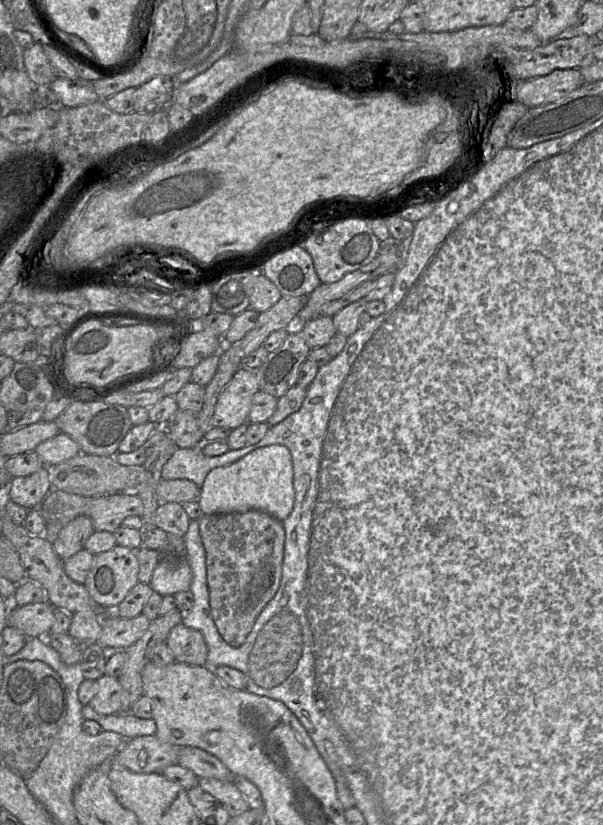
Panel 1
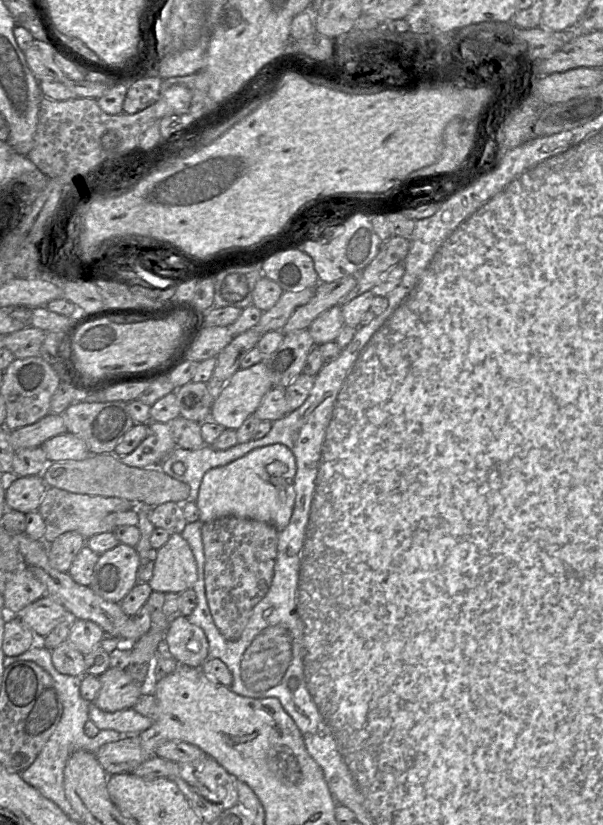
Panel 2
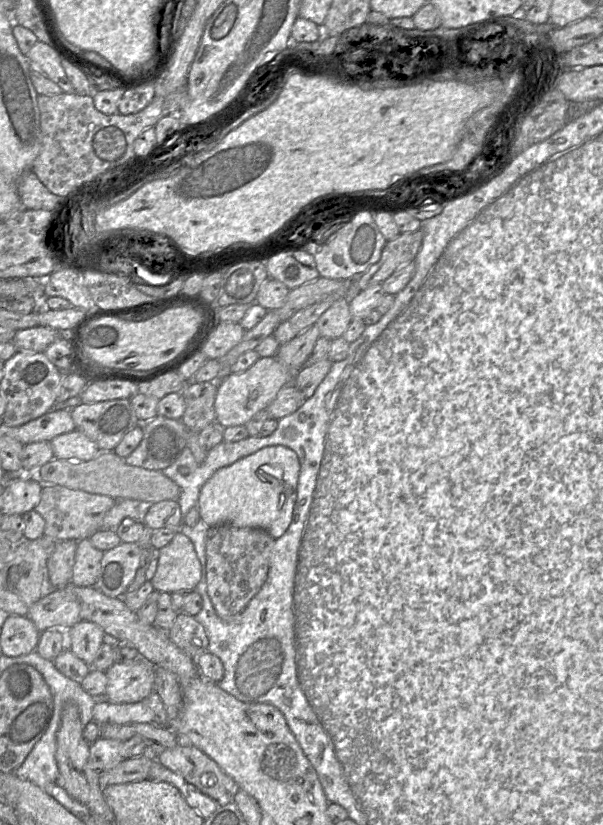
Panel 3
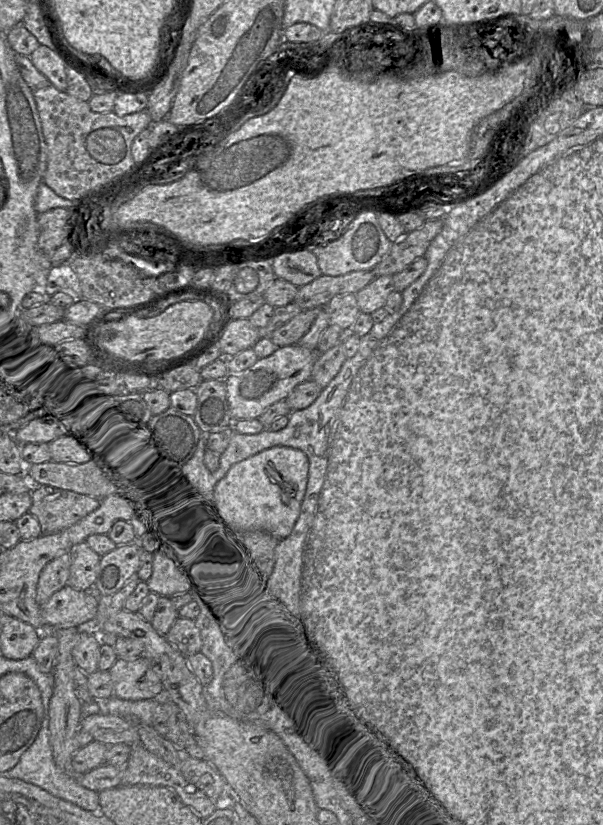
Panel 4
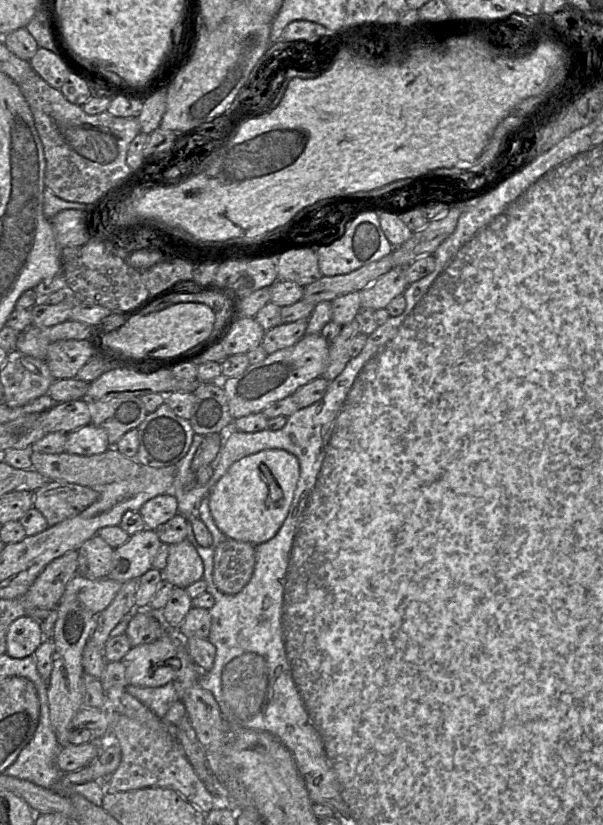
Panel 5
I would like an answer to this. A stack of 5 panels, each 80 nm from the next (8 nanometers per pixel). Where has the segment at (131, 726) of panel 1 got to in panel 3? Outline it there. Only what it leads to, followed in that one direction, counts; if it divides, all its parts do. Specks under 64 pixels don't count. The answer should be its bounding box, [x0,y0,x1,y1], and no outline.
[93,698,154,725]

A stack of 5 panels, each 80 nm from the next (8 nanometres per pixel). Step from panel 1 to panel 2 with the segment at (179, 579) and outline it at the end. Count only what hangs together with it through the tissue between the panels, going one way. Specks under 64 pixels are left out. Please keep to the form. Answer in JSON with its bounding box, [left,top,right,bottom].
[148,534,198,593]

